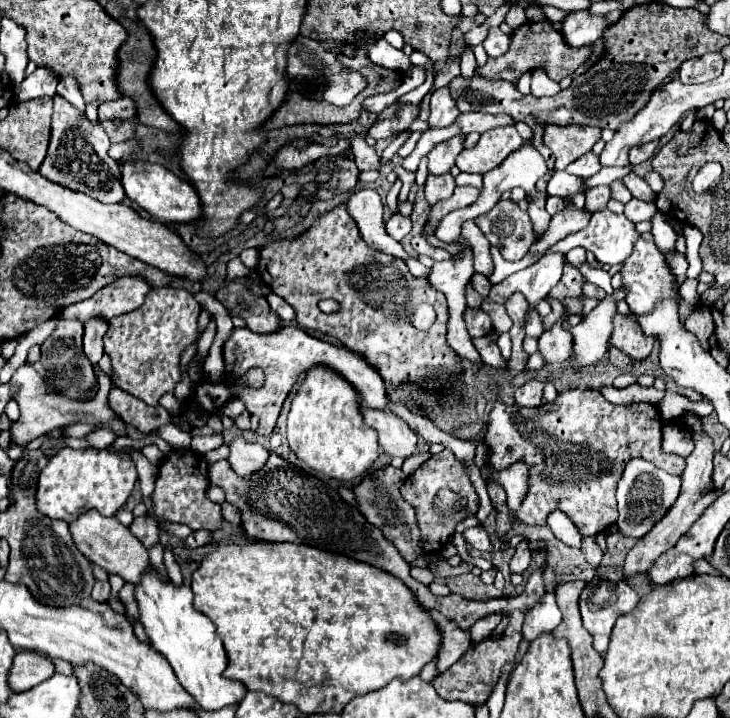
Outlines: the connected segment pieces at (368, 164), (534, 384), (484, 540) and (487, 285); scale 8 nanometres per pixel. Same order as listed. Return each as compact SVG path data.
M357 133L352 137L351 148L355 156L355 163L360 172L380 170L380 156L376 150L366 143L366 133Z
M530 380L516 390L516 404L526 408L536 408L542 404L542 394L544 394L544 382Z
M476 526L476 528L468 528L464 530L464 540L476 548L476 550L486 550L486 552L492 552L492 544L488 540L488 534L482 526Z
M474 274L472 277L473 288L483 297L487 297L492 284L488 277L481 274Z

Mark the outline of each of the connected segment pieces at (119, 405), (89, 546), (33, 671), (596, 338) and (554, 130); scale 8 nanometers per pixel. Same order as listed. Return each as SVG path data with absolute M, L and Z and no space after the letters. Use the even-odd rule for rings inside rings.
M112 388L108 396L110 408L122 416L126 424L132 424L142 434L150 434L154 428L170 422L170 414L162 406L146 406L142 400L126 394L120 388Z
M88 510L88 512L82 514L82 518L78 518L78 520L74 520L70 524L70 532L72 532L72 538L74 538L76 546L78 546L78 550L90 562L102 566L110 574L118 574L126 582L138 582L138 574L142 574L142 570L146 570L146 566L150 566L148 550L114 516L106 518L106 516L98 514L96 510Z
M20 652L14 656L10 674L8 674L8 686L14 692L26 692L46 678L54 674L54 664L34 652Z
M620 288L614 296L606 296L586 320L572 326L574 334L574 356L572 366L578 370L582 366L596 364L608 352L608 342L612 336L612 318L616 314L616 302L626 296L626 290Z
M548 126L544 144L552 150L555 169L565 170L570 162L584 156L600 140L600 128L592 126Z

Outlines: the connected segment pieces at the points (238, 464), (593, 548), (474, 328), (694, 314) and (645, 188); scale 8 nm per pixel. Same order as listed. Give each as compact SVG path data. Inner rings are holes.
M236 438L230 444L228 462L240 478L246 478L246 476L258 472L266 464L266 458L270 458L270 452L260 444L248 444L242 438Z
M584 536L582 538L582 554L584 558L592 564L592 566L598 566L600 564L600 558L602 558L602 550L600 546L596 544L596 538L594 536Z
M468 308L466 314L464 314L464 322L466 322L468 332L470 332L472 338L486 336L492 330L490 316L484 310L480 310L480 308Z
M698 302L698 308L690 312L690 316L686 318L686 328L690 332L694 332L696 336L700 336L702 346L708 350L708 336L712 336L714 332L714 322L712 322L712 314L710 308L704 306L702 302Z
M631 172L630 174L626 175L622 182L634 198L645 202L651 202L655 200L656 196L648 184L646 184L646 181L637 176L635 173Z

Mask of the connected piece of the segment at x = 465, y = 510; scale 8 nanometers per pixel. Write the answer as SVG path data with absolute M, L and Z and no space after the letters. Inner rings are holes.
M442 450L440 454L434 454L428 462L424 462L412 476L406 478L400 492L402 498L416 510L418 528L422 534L420 546L426 552L440 552L442 546L450 542L456 524L478 512L478 496L468 480L464 464L458 462L450 450Z

